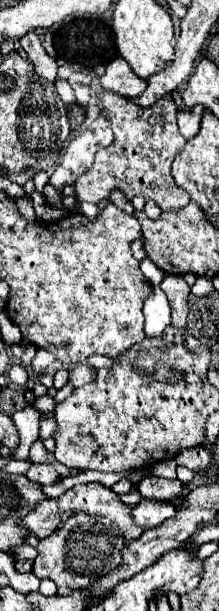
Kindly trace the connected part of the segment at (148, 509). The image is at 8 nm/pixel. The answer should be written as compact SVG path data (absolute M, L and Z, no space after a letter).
M141 500L133 512L131 518L135 518L135 524L139 524L143 530L151 530L155 526L161 526L167 518L175 516L177 510L169 502L155 502L155 500Z

